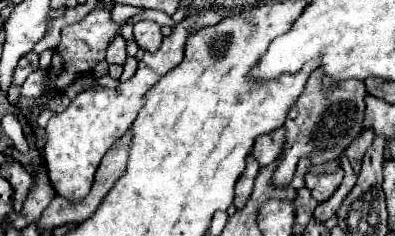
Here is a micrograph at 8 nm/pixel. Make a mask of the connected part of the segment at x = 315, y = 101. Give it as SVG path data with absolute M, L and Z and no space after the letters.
M311 74L305 84L303 94L291 106L285 118L285 144L281 148L281 160L271 176L273 188L287 188L295 176L295 168L299 160L305 156L309 160L317 160L323 164L327 160L337 160L347 146L359 136L363 128L363 114L365 114L365 96L367 90L363 82L343 82L343 90L335 90L335 94L319 94L319 74Z

